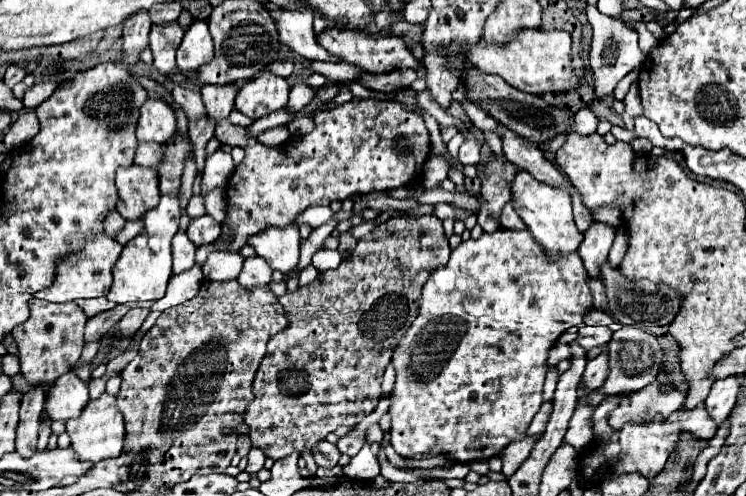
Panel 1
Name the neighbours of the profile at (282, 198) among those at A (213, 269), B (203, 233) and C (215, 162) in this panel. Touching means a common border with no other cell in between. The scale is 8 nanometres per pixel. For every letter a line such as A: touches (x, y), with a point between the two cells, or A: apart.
A: touches (232, 251)
B: touches (220, 233)
C: touches (230, 175)

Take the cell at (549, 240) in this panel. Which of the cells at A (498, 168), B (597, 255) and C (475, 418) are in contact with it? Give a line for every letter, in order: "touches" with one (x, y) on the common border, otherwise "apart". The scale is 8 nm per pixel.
A: touches (511, 185)
B: touches (580, 243)
C: touches (543, 248)

